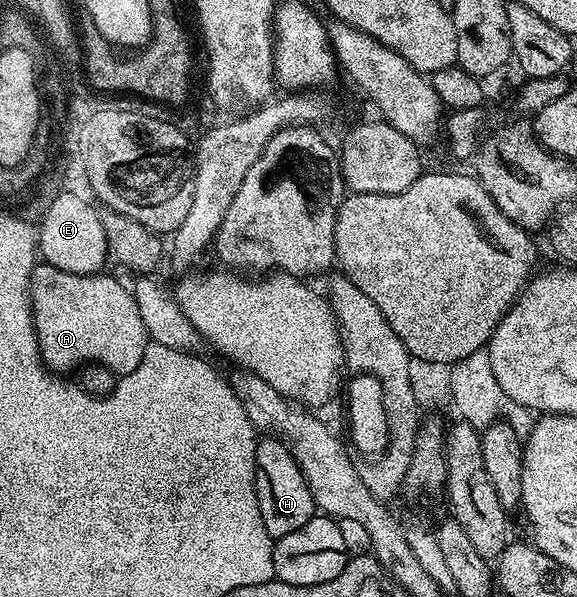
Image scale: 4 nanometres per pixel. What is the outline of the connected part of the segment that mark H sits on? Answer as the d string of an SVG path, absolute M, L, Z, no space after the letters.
M272 436L261 437L256 443L256 495L264 527L274 540L286 536L286 532L294 532L294 528L302 528L317 513L310 488L294 456L283 442Z

